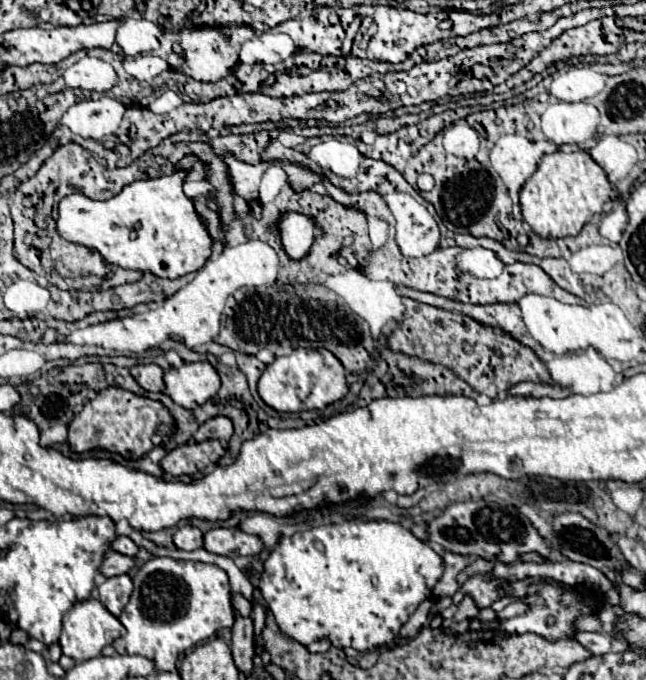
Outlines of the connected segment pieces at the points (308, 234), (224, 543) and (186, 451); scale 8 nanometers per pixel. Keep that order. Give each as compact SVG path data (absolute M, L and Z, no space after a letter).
M284 212L278 220L278 234L286 254L292 260L302 260L314 244L314 222L300 212Z
M212 528L204 534L204 548L234 560L238 556L260 554L264 550L264 542L258 536L242 532L240 528Z
M206 440L206 442L188 442L184 446L178 446L170 450L164 460L160 462L162 470L172 476L194 476L196 472L210 470L222 456L224 448L218 440Z

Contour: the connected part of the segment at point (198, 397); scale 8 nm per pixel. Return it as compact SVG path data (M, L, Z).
M186 362L180 368L164 372L166 394L182 408L202 406L220 388L218 372L210 362Z

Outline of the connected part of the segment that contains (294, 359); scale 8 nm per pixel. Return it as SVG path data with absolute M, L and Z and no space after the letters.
M296 348L288 356L276 358L258 380L260 398L278 412L302 412L312 408L324 408L348 392L346 372L332 352L322 348Z

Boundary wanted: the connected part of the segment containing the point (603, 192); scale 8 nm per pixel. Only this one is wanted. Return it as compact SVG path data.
M558 150L554 154L542 156L538 170L520 190L520 208L524 220L542 238L576 236L592 214L602 212L604 202L608 202L610 198L610 192L612 186L610 182L606 182L606 174L602 174L602 170L598 170L598 166L590 162L588 152L578 150L566 154Z

